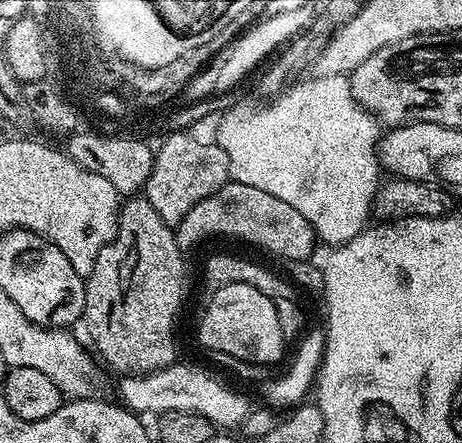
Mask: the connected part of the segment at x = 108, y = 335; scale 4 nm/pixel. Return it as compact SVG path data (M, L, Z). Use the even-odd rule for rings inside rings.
M135 194L122 201L119 210L119 229L115 237L97 254L93 270L85 278L85 306L83 320L87 332L99 351L98 359L108 364L118 374L143 376L176 363L175 319L183 308L183 291L187 288L187 268L183 265L184 249L177 246L172 225L167 224L153 210L142 195Z

